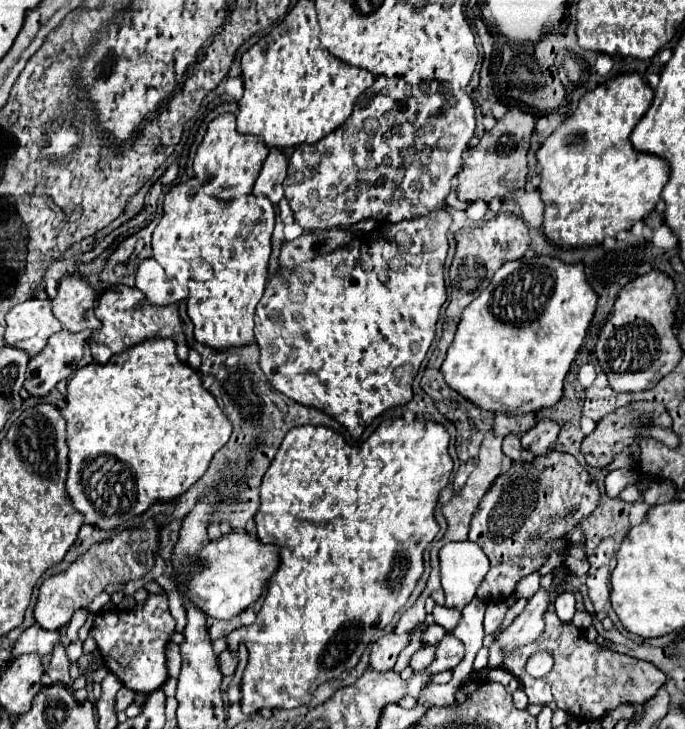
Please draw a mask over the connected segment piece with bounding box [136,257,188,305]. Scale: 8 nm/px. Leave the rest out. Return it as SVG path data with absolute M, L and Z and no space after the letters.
M150 257L144 259L136 273L136 287L150 299L154 305L172 305L186 299L188 291L176 291L172 281L166 277L162 267Z

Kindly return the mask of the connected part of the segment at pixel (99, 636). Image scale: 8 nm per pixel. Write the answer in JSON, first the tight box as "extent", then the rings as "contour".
{"extent":[92,595,174,693],"contour":[[[150,595],[144,605],[136,605],[130,611],[108,611],[100,613],[94,621],[92,635],[102,653],[106,667],[118,675],[118,679],[132,691],[146,693],[154,691],[154,687],[162,687],[168,679],[166,671],[166,643],[170,641],[170,633],[174,631],[174,619],[168,611],[168,597]]]}

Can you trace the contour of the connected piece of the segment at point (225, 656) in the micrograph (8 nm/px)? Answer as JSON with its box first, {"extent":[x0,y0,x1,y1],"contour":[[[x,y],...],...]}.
{"extent":[218,649,238,675],"contour":[[[226,649],[220,653],[218,659],[220,659],[220,669],[224,675],[232,675],[236,671],[236,667],[238,667],[238,653],[236,651]]]}

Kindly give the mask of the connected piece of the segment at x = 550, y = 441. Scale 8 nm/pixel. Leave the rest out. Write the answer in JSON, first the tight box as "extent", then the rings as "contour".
{"extent":[522,419,560,455],"contour":[[[542,419],[522,435],[522,445],[526,449],[532,449],[534,455],[544,455],[554,445],[558,433],[560,433],[560,425],[556,421]]]}

